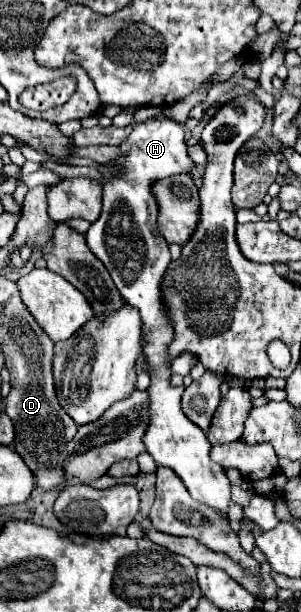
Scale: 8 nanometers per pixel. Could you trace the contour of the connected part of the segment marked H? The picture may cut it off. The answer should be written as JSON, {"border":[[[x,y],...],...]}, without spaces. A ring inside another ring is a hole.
{"border":[[[168,118],[148,120],[134,126],[132,134],[120,144],[122,156],[114,162],[100,164],[98,170],[104,178],[102,184],[102,214],[88,228],[86,244],[108,268],[116,288],[124,300],[140,312],[142,318],[142,352],[148,364],[148,412],[150,422],[142,436],[148,454],[166,468],[172,468],[186,484],[192,498],[208,504],[220,512],[228,510],[230,480],[224,468],[210,460],[210,442],[206,434],[186,418],[180,408],[184,386],[174,388],[170,384],[170,356],[168,346],[174,340],[170,316],[162,300],[160,282],[168,264],[172,262],[168,242],[158,228],[158,204],[152,194],[152,186],[174,174],[190,174],[196,164],[190,160],[184,144],[184,126]],[[112,166],[118,172],[112,172]]]}

